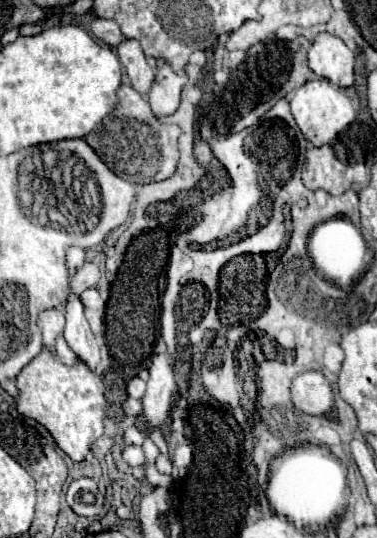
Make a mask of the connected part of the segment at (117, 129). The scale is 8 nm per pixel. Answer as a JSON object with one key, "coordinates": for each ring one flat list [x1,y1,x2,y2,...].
{"coordinates":[[121,85,117,89,117,97,119,97,119,103,115,107,115,111,111,115,107,115,101,125,95,127,95,131,87,133,85,135,85,141,93,147,93,151,99,155,99,159,119,177,127,177,127,181,131,183,153,183,153,181,163,181,167,177,171,177,175,173,175,165,177,165,177,159,179,159,179,151,177,151,177,137,179,137,179,127,175,125,167,125,167,123,161,123,151,107,149,107,149,101,145,95,137,93,133,87,129,85]]}

